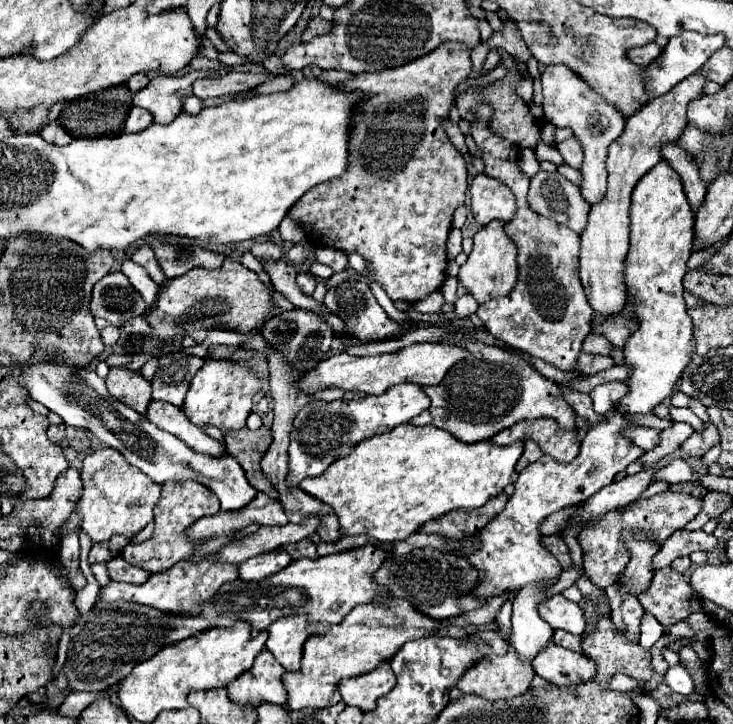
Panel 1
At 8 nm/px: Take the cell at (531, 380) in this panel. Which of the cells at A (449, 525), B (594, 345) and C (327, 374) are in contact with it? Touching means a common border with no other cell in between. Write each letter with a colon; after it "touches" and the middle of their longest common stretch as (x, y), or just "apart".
A: apart
B: apart
C: touches (454, 364)

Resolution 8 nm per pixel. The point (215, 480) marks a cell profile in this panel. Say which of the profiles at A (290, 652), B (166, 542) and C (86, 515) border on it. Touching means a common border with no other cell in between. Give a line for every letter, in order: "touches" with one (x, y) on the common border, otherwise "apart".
A: apart
B: touches (201, 484)
C: touches (132, 464)

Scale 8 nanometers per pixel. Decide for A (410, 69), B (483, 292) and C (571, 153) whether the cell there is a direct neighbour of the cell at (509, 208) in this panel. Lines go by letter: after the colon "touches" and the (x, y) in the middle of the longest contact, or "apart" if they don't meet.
A: touches (467, 192)
B: touches (492, 220)
C: apart

